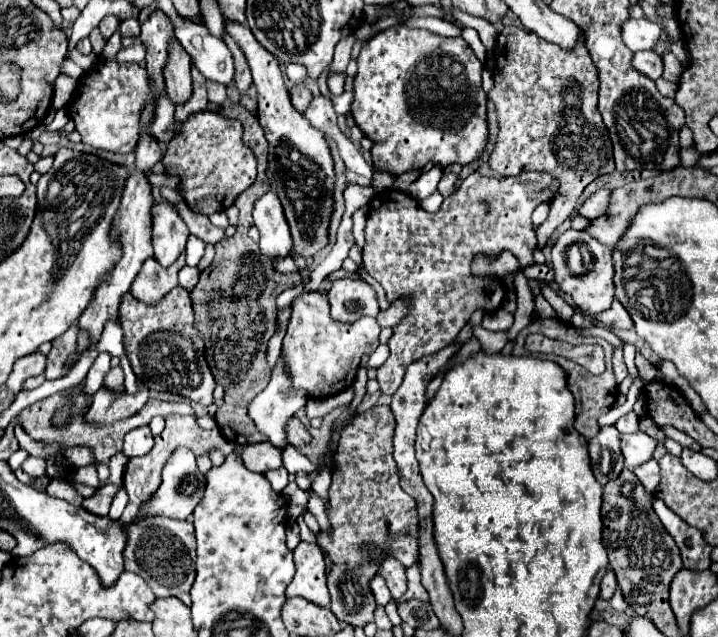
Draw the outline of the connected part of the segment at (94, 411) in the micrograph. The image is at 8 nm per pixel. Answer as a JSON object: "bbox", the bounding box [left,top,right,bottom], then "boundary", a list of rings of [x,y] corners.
{"bbox":[88,383,148,423],"boundary":[[[140,383],[140,391],[130,395],[130,393],[110,393],[110,389],[100,387],[100,391],[92,399],[92,407],[88,411],[88,421],[94,423],[112,423],[116,419],[130,417],[138,413],[144,403],[148,401],[148,389]]]}

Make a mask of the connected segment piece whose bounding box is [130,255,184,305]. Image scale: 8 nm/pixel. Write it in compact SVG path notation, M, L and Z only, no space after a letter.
M180 255L178 261L172 263L170 267L158 265L156 259L146 259L138 277L134 279L130 293L134 293L134 297L138 301L142 301L146 305L154 305L166 293L170 293L170 289L174 289L178 285L176 275L182 267L184 267L184 255Z

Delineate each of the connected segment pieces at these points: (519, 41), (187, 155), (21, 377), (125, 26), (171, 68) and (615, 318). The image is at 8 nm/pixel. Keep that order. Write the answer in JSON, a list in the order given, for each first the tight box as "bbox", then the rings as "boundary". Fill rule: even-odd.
[{"bbox":[488,25,614,249],"boundary":[[[504,25],[498,33],[496,47],[494,47],[494,89],[488,93],[496,107],[498,117],[498,137],[496,145],[488,157],[490,169],[500,177],[514,177],[524,171],[546,171],[558,183],[558,193],[550,203],[548,219],[536,227],[538,247],[542,249],[552,235],[552,231],[562,225],[576,207],[576,201],[584,187],[592,183],[596,177],[614,171],[614,157],[612,157],[612,143],[608,131],[602,123],[598,103],[598,67],[594,65],[588,49],[586,49],[586,33],[580,33],[580,41],[570,53],[566,53],[560,45],[554,45],[546,39],[540,39],[536,33],[530,33],[516,25]]]},{"bbox":[162,111,256,215],"boundary":[[[202,111],[186,119],[182,135],[168,143],[162,161],[170,175],[182,179],[180,189],[188,207],[202,215],[226,211],[256,179],[256,159],[242,141],[242,123],[214,111]]]},{"bbox":[6,351,46,393],"boundary":[[[36,351],[32,355],[26,355],[22,359],[18,359],[14,363],[14,369],[6,381],[6,387],[12,391],[12,393],[18,393],[22,389],[22,383],[28,379],[28,377],[34,377],[34,375],[40,375],[46,367],[46,357]]]},{"bbox":[120,17,138,39],"boundary":[[[130,17],[130,19],[122,21],[122,25],[120,25],[120,35],[122,35],[122,37],[138,39],[138,19],[136,19],[136,17]]]},{"bbox":[166,47,192,107],"boundary":[[[170,47],[170,63],[166,65],[166,91],[170,101],[176,107],[182,107],[192,97],[192,79],[190,79],[190,67],[192,61],[188,53],[184,53],[180,47]]]},{"bbox":[598,299,634,331],"boundary":[[[614,299],[612,307],[610,307],[608,311],[604,311],[604,313],[600,313],[598,319],[600,319],[602,323],[606,323],[608,327],[612,327],[612,329],[626,329],[626,331],[628,331],[628,329],[634,327],[628,311],[620,305],[618,299]]]}]

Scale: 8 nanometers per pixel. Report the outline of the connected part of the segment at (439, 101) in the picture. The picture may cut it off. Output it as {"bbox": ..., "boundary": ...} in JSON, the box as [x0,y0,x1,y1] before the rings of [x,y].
{"bbox":[352,25,486,175],"boundary":[[[404,25],[380,31],[358,55],[358,73],[354,79],[352,117],[362,133],[374,141],[374,169],[386,169],[400,175],[410,169],[422,169],[428,163],[472,163],[486,145],[486,93],[480,85],[482,63],[462,37],[440,37],[426,29],[408,29]]]}

